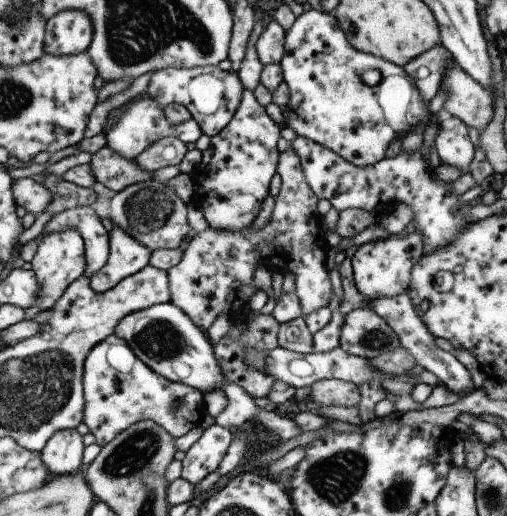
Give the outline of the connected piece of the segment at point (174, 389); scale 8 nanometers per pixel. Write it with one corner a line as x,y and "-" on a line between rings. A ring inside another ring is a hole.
114,334
96,344
85,359
83,392
85,410
82,422
87,424
95,436
95,443
101,447
139,420
153,420
173,438
179,438
201,424
209,405
199,390
181,382
165,380
153,372
135,356
125,340

